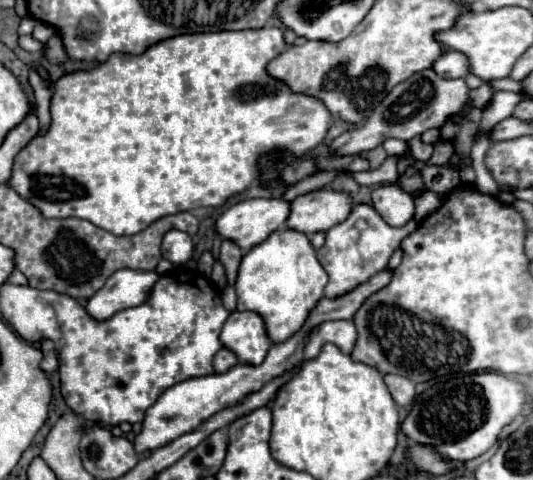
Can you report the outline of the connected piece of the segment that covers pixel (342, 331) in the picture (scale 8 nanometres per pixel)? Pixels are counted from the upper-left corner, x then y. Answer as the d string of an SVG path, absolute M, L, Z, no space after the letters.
M334 320L334 322L324 322L316 330L312 330L308 336L306 350L304 350L304 360L314 358L326 342L336 344L344 354L350 354L354 348L354 342L356 342L354 322L352 320Z

